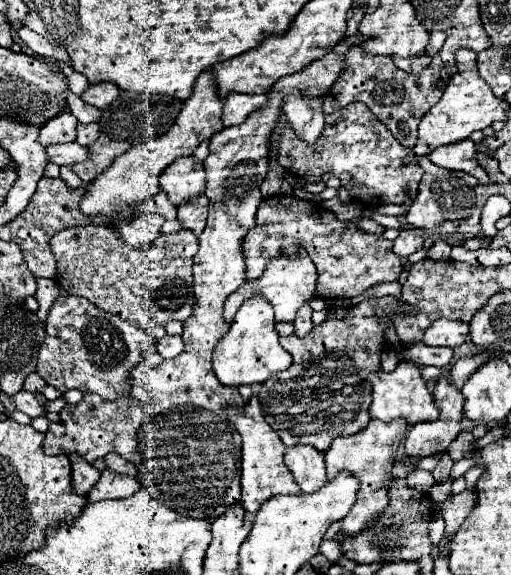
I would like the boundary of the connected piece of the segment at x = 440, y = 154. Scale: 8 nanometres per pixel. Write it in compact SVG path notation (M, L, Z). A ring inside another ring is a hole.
M471 139L439 147L430 152L427 157L438 167L457 169L474 176L481 183L489 183L487 173L477 164L475 143Z

